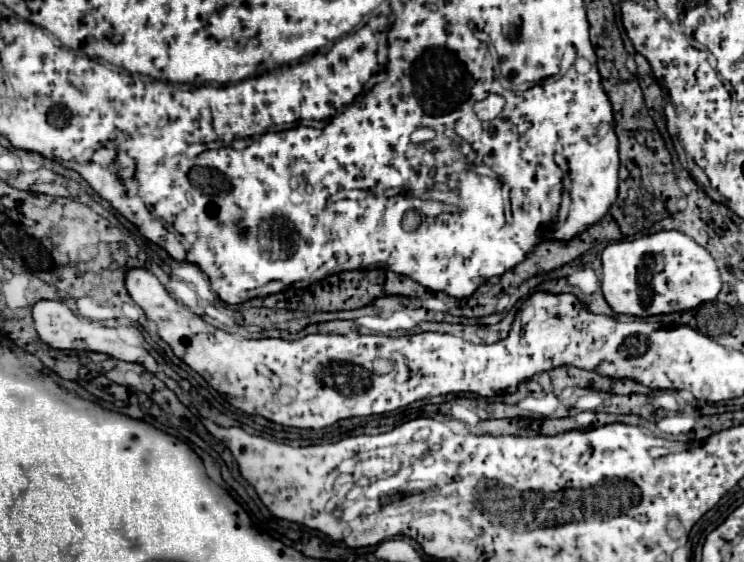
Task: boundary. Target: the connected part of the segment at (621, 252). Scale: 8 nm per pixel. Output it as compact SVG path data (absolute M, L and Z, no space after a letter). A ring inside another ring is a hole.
M660 230L656 234L648 234L636 240L612 242L602 252L602 292L610 308L618 314L646 318L652 314L690 310L700 306L702 302L714 300L720 288L722 288L720 274L710 252L704 246L700 246L696 240L692 240L690 236L678 230Z

